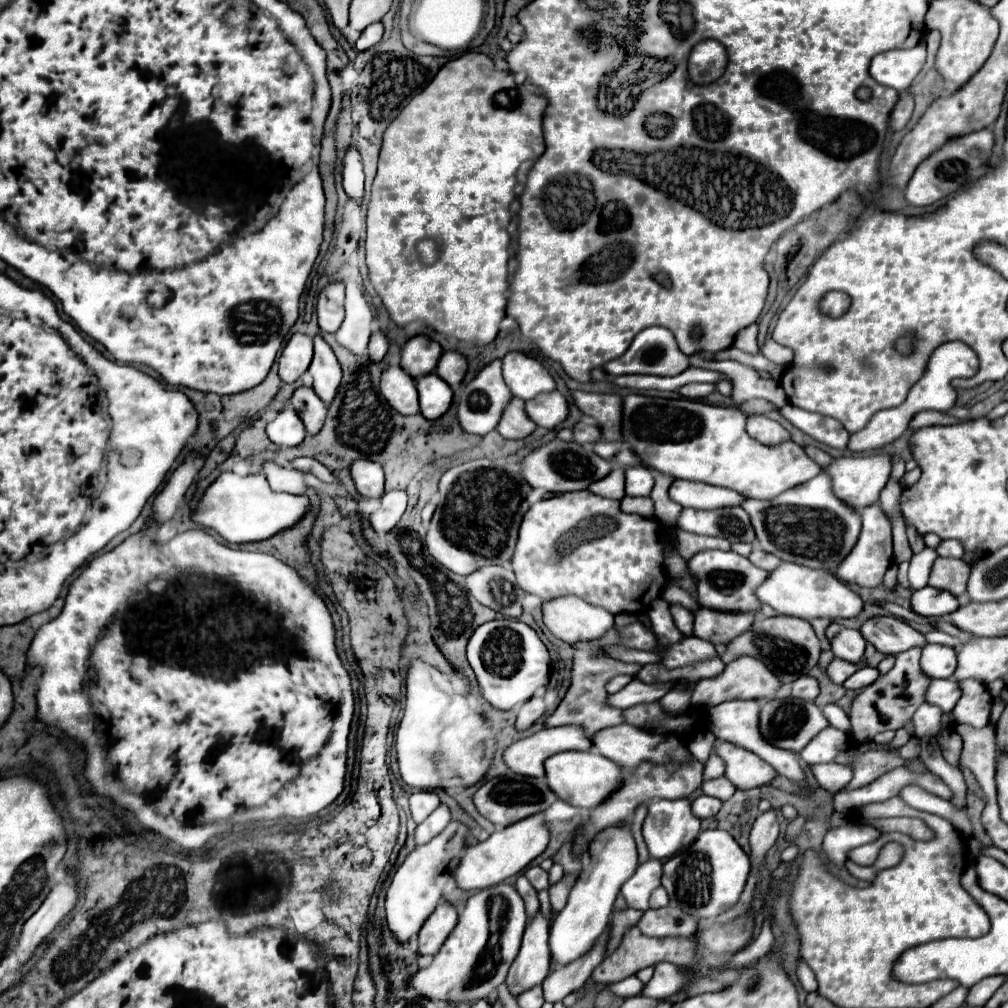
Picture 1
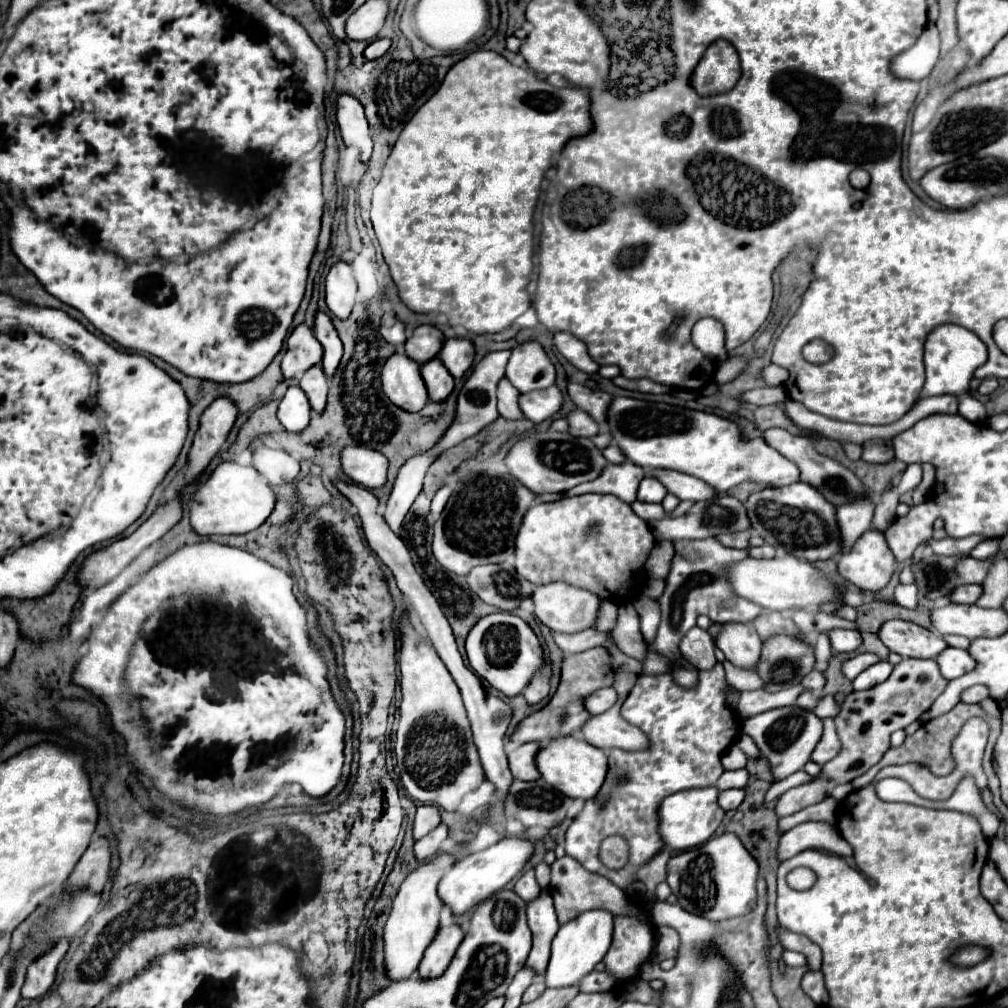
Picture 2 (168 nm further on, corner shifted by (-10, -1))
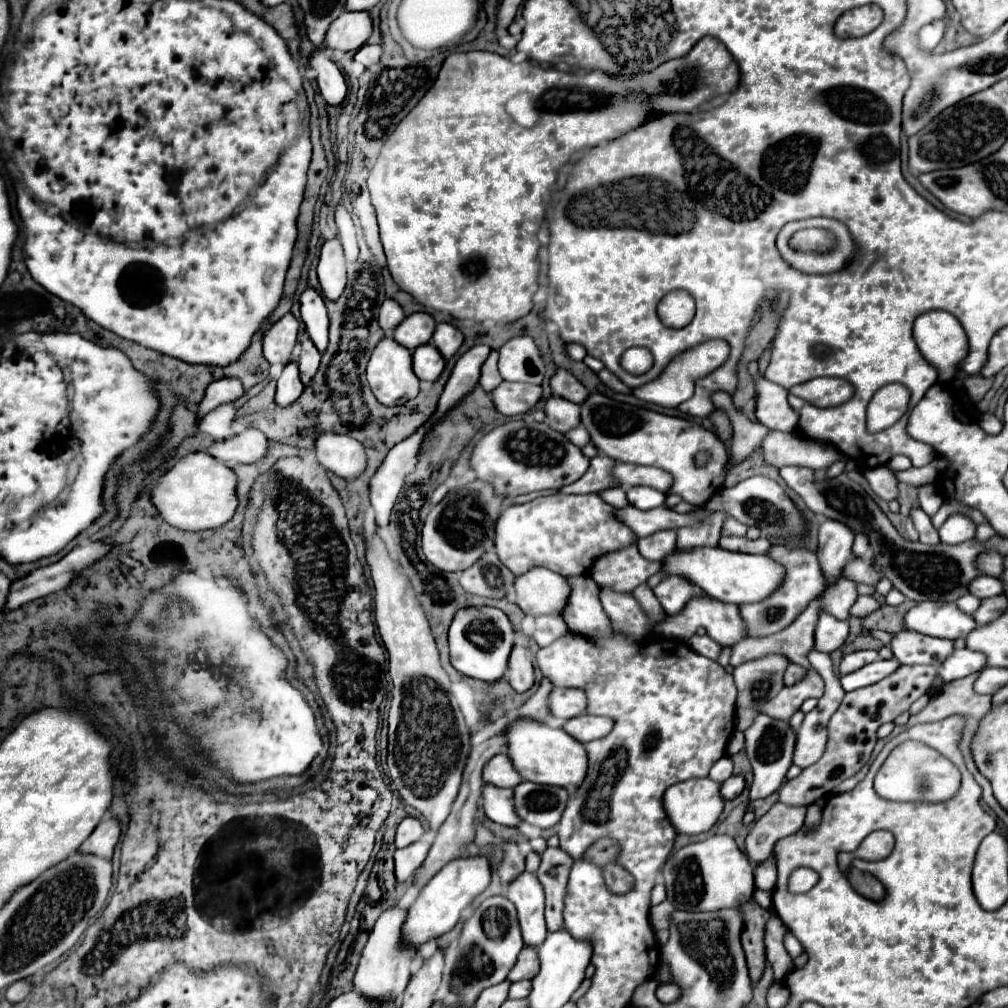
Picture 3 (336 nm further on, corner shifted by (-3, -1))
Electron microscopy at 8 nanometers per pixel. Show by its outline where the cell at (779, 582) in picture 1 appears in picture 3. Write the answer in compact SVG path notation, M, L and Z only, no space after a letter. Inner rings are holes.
M695 547L695 549L673 549L669 555L663 557L661 569L647 581L651 588L657 586L665 577L677 575L687 579L691 585L701 587L707 595L725 601L725 603L755 603L769 597L773 589L777 589L779 581L783 581L783 567L765 555L747 555L747 553L733 553L719 547Z

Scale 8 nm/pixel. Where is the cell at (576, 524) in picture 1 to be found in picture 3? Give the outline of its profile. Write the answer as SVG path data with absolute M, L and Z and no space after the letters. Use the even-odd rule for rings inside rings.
M547 495L523 505L501 509L495 521L495 551L513 573L525 573L531 565L543 565L563 577L587 575L595 557L621 549L637 537L613 517L613 507L599 495Z

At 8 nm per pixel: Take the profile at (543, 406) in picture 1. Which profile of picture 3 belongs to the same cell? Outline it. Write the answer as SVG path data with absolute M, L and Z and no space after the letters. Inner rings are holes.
M503 381L493 389L491 401L495 409L505 417L515 417L527 413L541 399L541 387L531 383L509 383Z

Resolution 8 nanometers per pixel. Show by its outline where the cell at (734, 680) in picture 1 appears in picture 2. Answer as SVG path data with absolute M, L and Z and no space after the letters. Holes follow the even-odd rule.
M742 623L722 625L722 631L716 639L716 647L724 651L726 659L734 667L758 673L762 641L752 625L742 625Z

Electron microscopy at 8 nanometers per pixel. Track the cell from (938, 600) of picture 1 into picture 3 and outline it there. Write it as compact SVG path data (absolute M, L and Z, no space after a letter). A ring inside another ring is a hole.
M981 575L977 577L971 585L969 585L969 591L979 597L979 599L985 599L985 597L995 597L999 593L1003 593L1003 581L999 577L989 577L989 575Z

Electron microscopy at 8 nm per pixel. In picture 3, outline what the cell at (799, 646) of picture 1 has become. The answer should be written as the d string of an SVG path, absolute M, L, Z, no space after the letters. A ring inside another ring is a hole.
M763 657L759 661L749 661L735 667L733 677L737 685L737 729L745 731L755 717L759 715L759 707L773 699L785 685L783 673L789 661L783 657Z

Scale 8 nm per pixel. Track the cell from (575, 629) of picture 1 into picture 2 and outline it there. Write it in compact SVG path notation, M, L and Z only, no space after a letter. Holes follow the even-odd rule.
M540 585L534 595L536 617L556 633L578 633L594 627L600 601L586 589L574 589L572 585Z

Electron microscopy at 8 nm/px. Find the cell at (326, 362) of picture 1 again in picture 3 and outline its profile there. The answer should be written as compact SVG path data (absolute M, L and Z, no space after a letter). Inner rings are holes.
M307 287L301 293L301 319L305 321L305 329L309 337L313 339L315 347L319 351L327 349L327 329L329 329L329 317L325 309L325 301L321 293L313 287Z

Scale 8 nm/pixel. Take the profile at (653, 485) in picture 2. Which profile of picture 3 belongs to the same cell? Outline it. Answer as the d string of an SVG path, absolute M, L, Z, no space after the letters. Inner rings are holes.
M631 487L627 489L627 499L629 505L637 509L655 509L665 503L665 495L657 489L647 489L647 487Z

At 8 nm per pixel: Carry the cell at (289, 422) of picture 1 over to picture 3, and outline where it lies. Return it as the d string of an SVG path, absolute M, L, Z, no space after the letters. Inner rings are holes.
M289 361L277 379L277 405L289 405L291 401L297 401L297 397L303 393L303 383L299 379L299 367L297 361Z

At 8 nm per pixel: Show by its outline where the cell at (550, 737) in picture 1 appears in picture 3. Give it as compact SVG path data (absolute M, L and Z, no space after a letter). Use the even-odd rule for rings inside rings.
M499 753L483 767L483 783L513 789L521 783L521 777L519 773L515 773L515 769L511 769L511 761L507 761L507 755Z

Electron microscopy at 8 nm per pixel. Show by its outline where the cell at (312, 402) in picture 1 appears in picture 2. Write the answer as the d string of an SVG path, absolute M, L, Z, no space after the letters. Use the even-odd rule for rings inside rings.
M316 365L314 369L308 369L304 377L300 379L300 387L306 393L312 409L316 413L324 413L326 401L328 401L328 379L322 373L322 365Z

